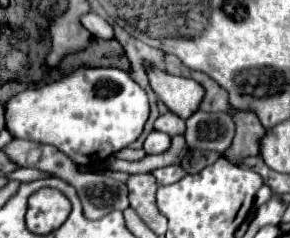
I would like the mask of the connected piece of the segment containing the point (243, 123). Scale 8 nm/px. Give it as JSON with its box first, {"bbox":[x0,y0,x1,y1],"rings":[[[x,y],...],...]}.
{"bbox":[224,111,264,163],"rings":[[[250,111],[236,113],[236,137],[232,147],[224,153],[224,157],[232,163],[238,163],[242,157],[258,155],[260,141],[264,137],[264,127],[260,125],[258,117]]]}

